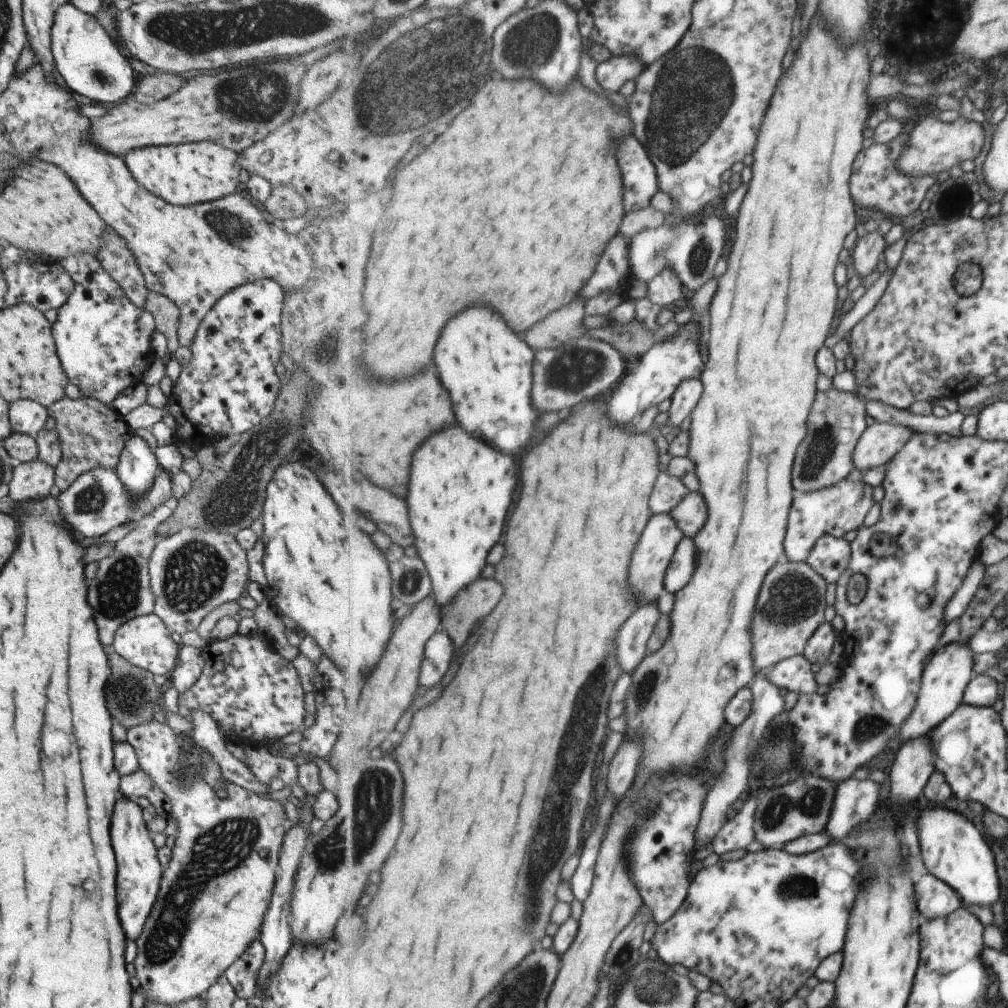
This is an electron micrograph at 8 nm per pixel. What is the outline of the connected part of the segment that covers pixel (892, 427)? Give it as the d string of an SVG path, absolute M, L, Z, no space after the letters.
M874 422L855 447L852 459L861 473L885 466L909 442L914 431L902 424Z

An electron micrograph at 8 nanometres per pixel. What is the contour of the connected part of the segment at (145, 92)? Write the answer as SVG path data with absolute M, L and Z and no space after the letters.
M156 72L142 78L133 98L138 103L154 103L173 94L184 81L180 75Z

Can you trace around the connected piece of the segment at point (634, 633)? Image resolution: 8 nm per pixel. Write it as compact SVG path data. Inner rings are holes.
M645 603L620 630L617 654L625 673L634 672L649 654L648 642L662 615L658 603Z

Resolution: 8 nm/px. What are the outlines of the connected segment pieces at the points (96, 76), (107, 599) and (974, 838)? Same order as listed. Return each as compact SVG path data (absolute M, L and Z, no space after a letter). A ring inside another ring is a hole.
M70 2L61 4L53 13L50 51L67 88L89 98L93 104L117 102L127 97L133 88L133 72L122 49L107 36L95 16L77 10Z
M171 493L163 504L159 504L155 510L151 510L147 516L135 521L135 525L121 540L114 544L114 549L106 558L98 563L95 578L89 580L89 592L87 602L93 608L93 618L97 624L99 640L101 644L112 644L112 638L118 626L131 618L151 614L153 610L153 592L149 586L148 560L158 537L155 528L168 516L173 514L178 501Z
M930 807L919 818L919 840L928 872L950 884L960 894L965 905L995 904L1001 894L995 856L979 828L963 814L949 808Z

